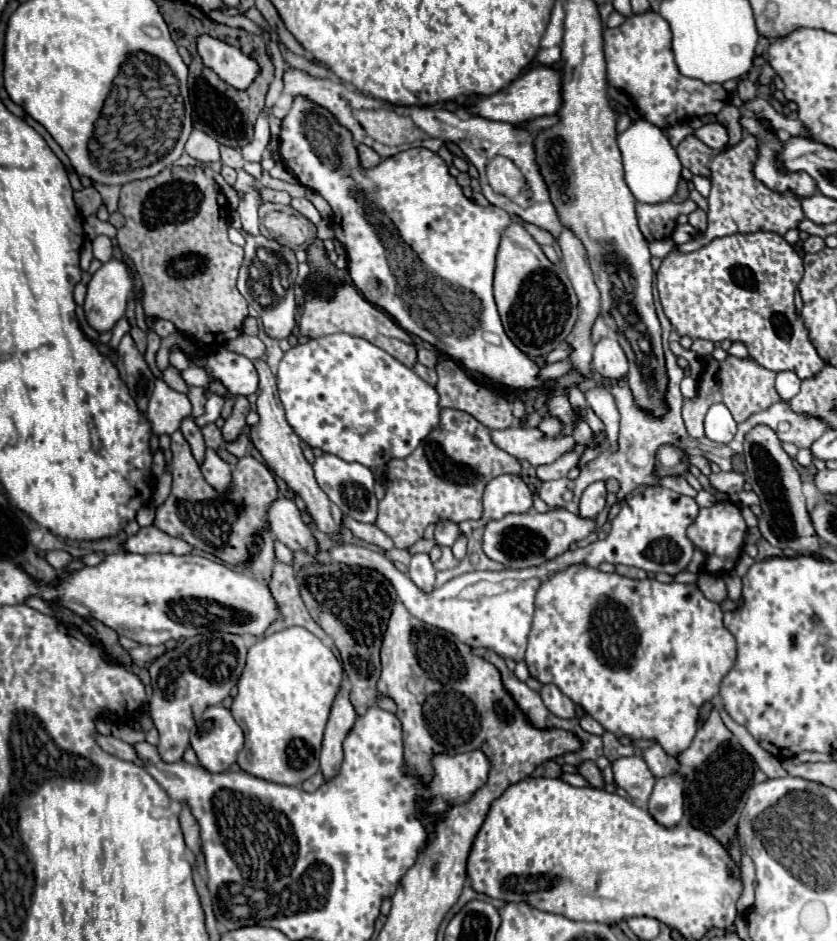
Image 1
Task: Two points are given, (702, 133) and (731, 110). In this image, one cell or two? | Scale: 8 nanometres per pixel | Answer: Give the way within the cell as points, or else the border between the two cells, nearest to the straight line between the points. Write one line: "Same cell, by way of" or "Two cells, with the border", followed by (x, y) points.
Two cells, with the border (714, 120), (718, 123), (721, 123), (728, 130), (729, 143), (727, 148)

